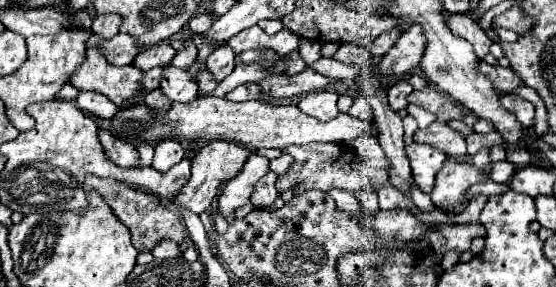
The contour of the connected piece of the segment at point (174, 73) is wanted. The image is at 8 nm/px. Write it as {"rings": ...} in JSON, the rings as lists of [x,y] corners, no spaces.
{"rings":[[[175,65],[165,67],[165,77],[161,77],[159,89],[175,103],[187,103],[197,99],[197,83],[191,81],[185,69],[177,69]]]}

